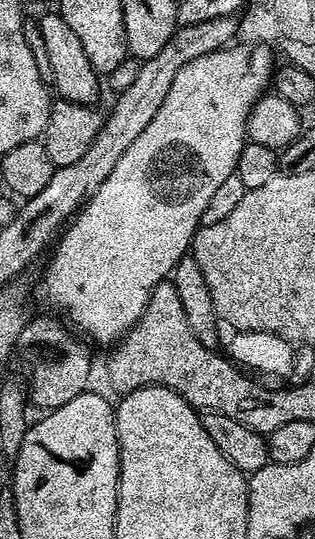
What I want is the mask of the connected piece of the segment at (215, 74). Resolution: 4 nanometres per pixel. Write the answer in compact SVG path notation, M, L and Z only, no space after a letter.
M232 45L222 51L206 53L204 59L190 61L190 65L182 65L178 77L174 77L174 82L170 84L170 93L166 93L166 97L162 101L162 109L158 109L158 113L154 113L154 121L150 121L150 125L146 125L146 129L142 129L142 133L138 133L138 137L132 142L130 149L126 149L126 153L122 153L121 159L118 160L118 165L114 165L110 177L106 177L106 181L102 181L102 185L98 185L98 189L88 198L88 202L84 204L79 214L67 224L66 230L59 236L58 242L51 252L51 255L53 254L52 260L49 261L48 268L44 271L44 295L48 298L49 305L57 307L61 311L59 314L73 328L80 327L79 334L81 336L89 335L96 343L113 342L112 344L115 344L123 339L128 334L128 330L142 317L156 286L171 276L180 258L189 254L192 239L204 222L204 214L214 193L218 193L218 189L222 185L222 181L226 181L226 177L236 174L239 154L243 151L248 133L248 115L252 112L253 105L260 100L261 95L269 90L274 79L272 57L274 57L273 52L266 46Z

